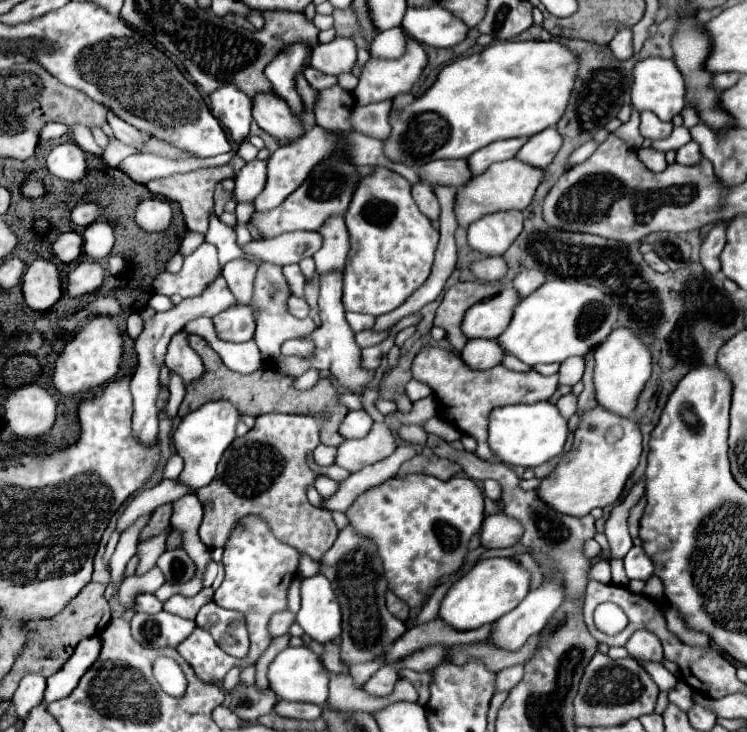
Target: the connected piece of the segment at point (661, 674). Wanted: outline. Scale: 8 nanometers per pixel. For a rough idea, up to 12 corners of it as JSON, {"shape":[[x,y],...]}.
{"shape":[[641,662],[649,676],[667,692],[677,678],[661,662]]}

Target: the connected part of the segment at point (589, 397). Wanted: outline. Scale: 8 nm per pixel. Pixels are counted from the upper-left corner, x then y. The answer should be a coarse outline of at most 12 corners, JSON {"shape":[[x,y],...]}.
{"shape":[[593,356],[583,374],[585,388],[579,394],[579,410],[597,406],[593,402]]}

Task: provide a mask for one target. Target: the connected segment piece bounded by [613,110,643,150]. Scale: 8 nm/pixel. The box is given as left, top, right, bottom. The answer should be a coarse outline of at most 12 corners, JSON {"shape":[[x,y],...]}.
{"shape":[[631,110],[629,122],[613,134],[629,148],[639,150],[639,112]]}

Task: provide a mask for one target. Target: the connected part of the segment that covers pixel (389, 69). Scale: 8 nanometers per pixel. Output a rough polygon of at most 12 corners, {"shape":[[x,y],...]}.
{"shape":[[405,34],[405,54],[370,57],[353,92],[357,104],[409,92],[427,66],[425,48]]}

